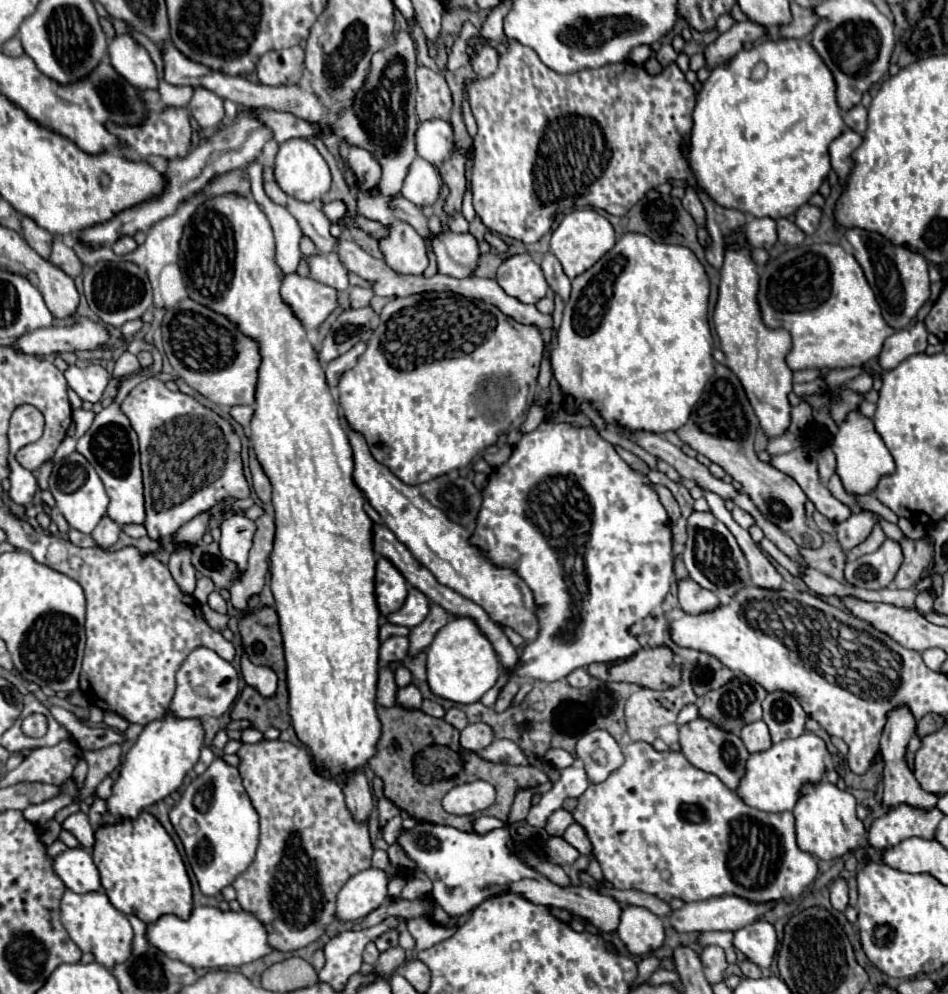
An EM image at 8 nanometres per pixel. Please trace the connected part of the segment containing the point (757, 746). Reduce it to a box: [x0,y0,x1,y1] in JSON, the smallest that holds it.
[739,720,771,754]

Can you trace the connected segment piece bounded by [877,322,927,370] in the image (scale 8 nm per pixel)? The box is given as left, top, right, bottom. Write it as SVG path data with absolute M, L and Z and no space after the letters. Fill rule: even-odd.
M917 322L911 330L901 330L891 334L877 358L883 370L893 370L899 362L907 360L913 354L921 354L927 348L927 330L923 322Z

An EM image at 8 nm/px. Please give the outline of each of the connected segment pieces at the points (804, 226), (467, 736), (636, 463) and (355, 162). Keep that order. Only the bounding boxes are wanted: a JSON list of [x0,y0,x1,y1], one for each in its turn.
[[795,204,821,234],[461,724,495,752],[615,446,649,474],[347,146,383,188]]

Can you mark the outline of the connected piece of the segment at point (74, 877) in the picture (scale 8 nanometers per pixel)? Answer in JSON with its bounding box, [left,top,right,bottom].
[53,848,101,894]

